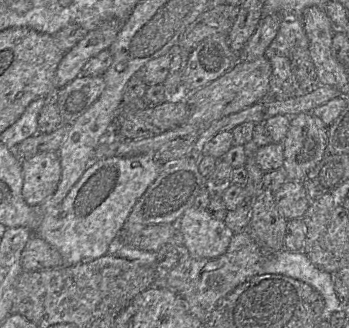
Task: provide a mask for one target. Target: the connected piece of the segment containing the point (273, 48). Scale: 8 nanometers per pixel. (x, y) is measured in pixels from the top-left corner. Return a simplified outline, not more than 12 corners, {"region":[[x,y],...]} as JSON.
{"region":[[283,18],[264,56],[308,48],[300,18]]}

